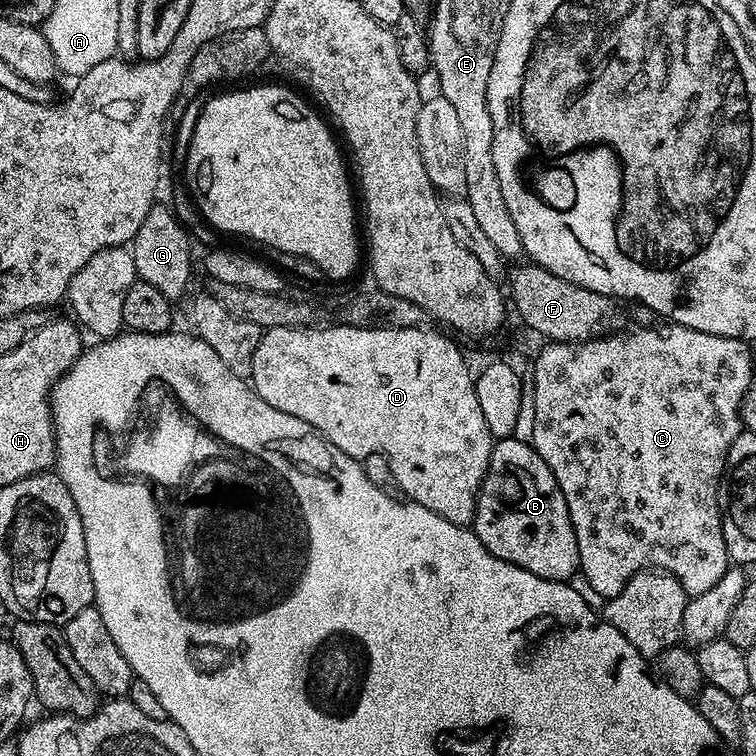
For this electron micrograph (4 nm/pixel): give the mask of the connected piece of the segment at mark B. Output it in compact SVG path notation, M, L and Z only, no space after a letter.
M500 438L492 445L488 472L484 475L484 485L476 497L476 518L474 531L476 536L498 559L510 562L522 570L530 570L530 574L538 574L538 578L562 580L568 582L580 567L578 542L574 534L574 526L570 522L570 514L566 510L566 498L562 498L562 490L546 462L536 453L527 439Z

